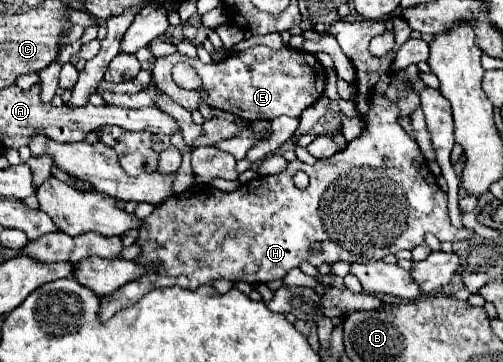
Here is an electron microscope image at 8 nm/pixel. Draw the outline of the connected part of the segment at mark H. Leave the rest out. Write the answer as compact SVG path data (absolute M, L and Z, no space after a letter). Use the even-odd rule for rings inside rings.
M394 18L394 48L382 56L374 58L368 52L370 38L384 34L386 26L384 22L346 22L338 20L328 30L344 50L344 54L350 58L354 70L356 70L356 110L360 118L364 120L364 132L356 140L348 142L346 150L336 152L334 156L326 160L318 160L314 166L302 164L300 160L290 162L290 166L282 174L274 176L260 176L246 184L242 184L234 192L222 192L212 188L210 184L196 184L188 190L170 196L164 204L156 206L156 210L146 218L148 228L140 228L138 244L142 246L142 254L136 258L140 264L150 262L162 262L164 268L154 274L144 274L140 280L128 282L110 296L102 298L100 306L100 320L112 318L118 310L128 308L136 304L146 292L154 288L168 288L168 286L180 286L188 290L196 290L198 286L212 284L220 278L232 280L232 282L250 282L250 284L266 284L272 280L284 278L292 268L298 268L302 262L310 262L314 266L320 266L322 262L380 262L386 254L396 254L400 250L412 250L414 246L424 242L424 234L432 232L440 242L458 242L472 238L472 232L468 228L454 228L448 218L446 208L446 192L438 186L436 176L430 172L418 144L406 134L406 130L400 126L400 118L410 118L410 114L420 104L420 90L426 88L426 84L420 80L418 66L408 66L402 72L394 70L394 58L400 46L410 38L412 28L402 20ZM404 80L412 80L414 92L404 94L402 84ZM296 170L304 170L310 176L308 188L300 190L294 184ZM314 242L322 242L322 252L312 254L310 246Z

